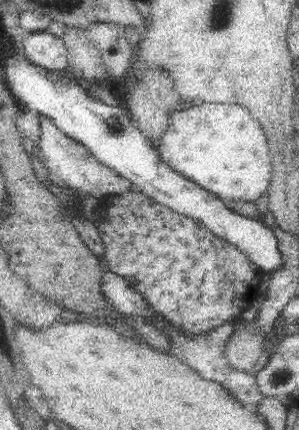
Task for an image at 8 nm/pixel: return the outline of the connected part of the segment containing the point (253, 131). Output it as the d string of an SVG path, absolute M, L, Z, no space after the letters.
M203 103L181 113L173 113L157 150L171 170L223 201L239 199L255 203L255 199L261 199L269 187L271 155L265 133L259 121L239 105Z

